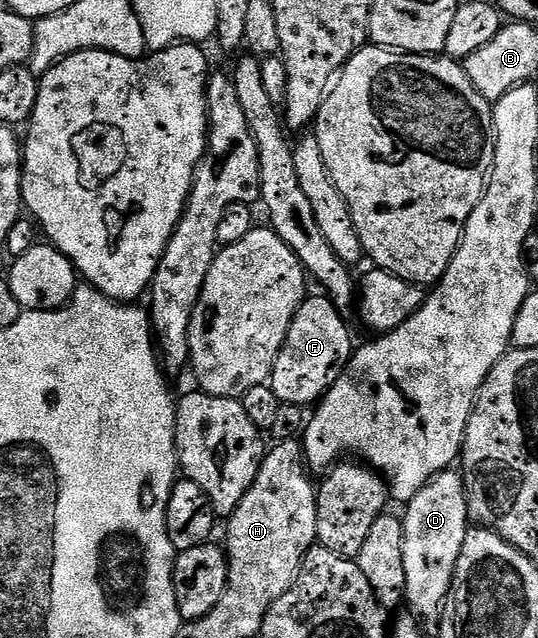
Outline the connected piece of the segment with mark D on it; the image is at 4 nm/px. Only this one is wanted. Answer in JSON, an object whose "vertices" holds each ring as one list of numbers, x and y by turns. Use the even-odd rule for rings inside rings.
{"vertices":[[456,469,440,472,406,504,403,511,406,603,421,620,436,621,448,600,458,559,470,530,468,490,464,487,463,474]]}

